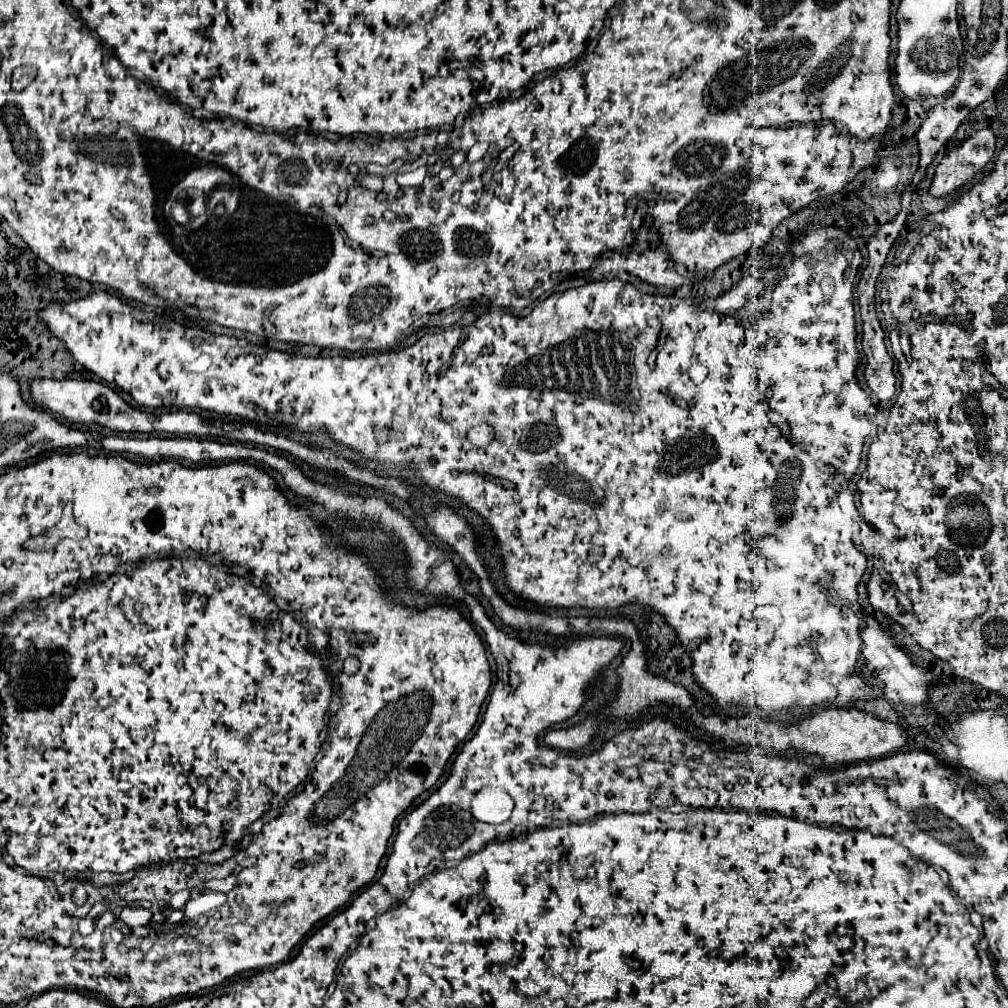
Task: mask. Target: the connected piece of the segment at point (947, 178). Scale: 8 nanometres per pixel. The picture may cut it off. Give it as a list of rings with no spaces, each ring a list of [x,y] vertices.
[[[988,127],[976,131],[972,137],[946,151],[944,159],[936,167],[928,193],[938,199],[954,193],[986,167],[986,163],[994,157],[994,151],[995,134]]]

